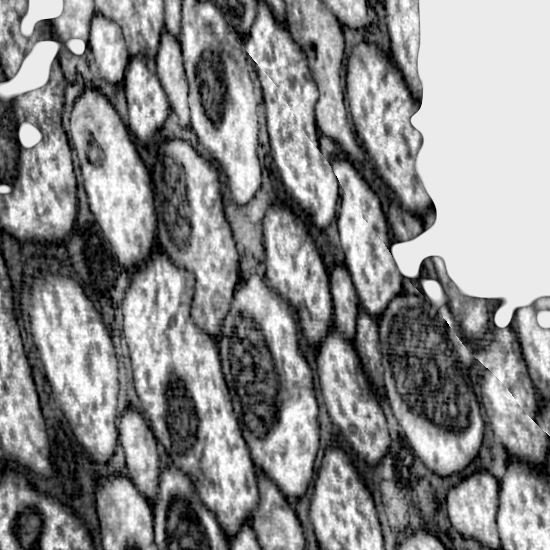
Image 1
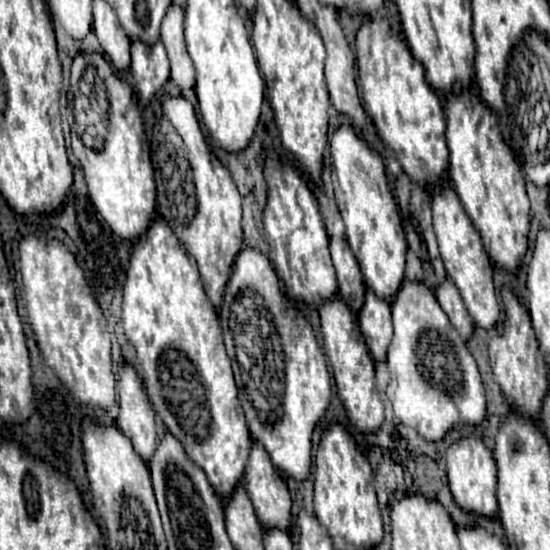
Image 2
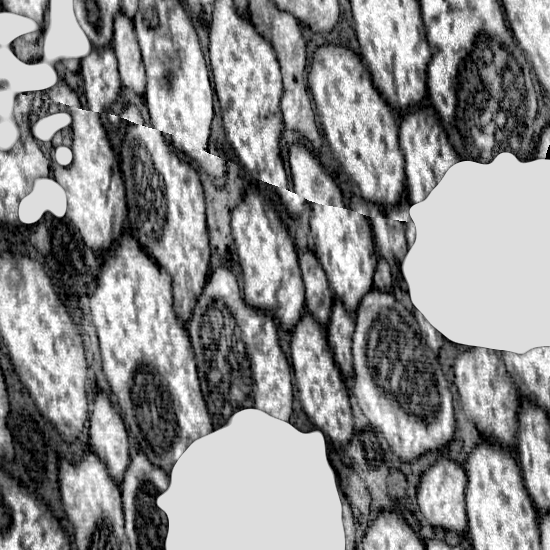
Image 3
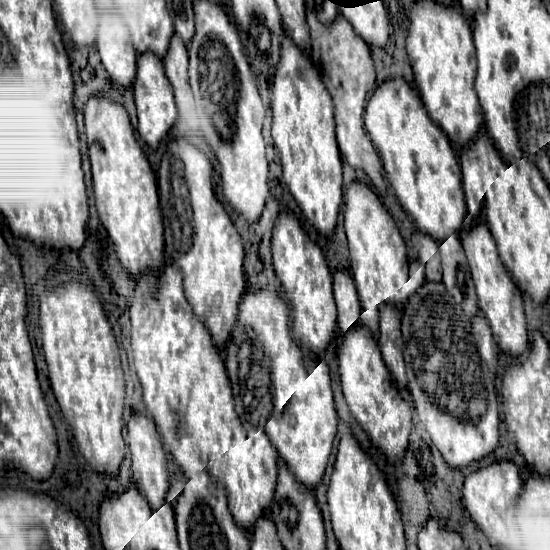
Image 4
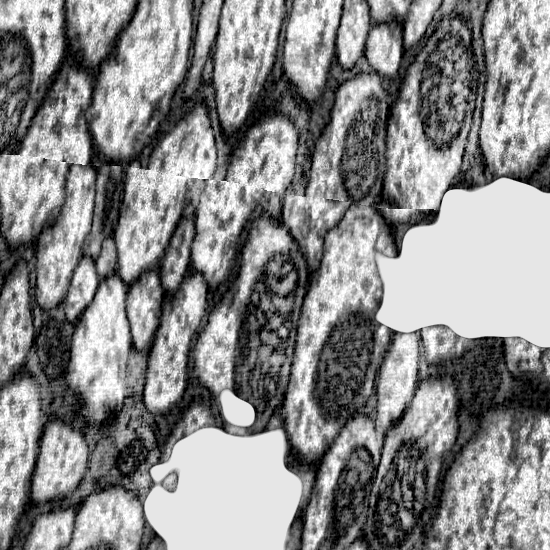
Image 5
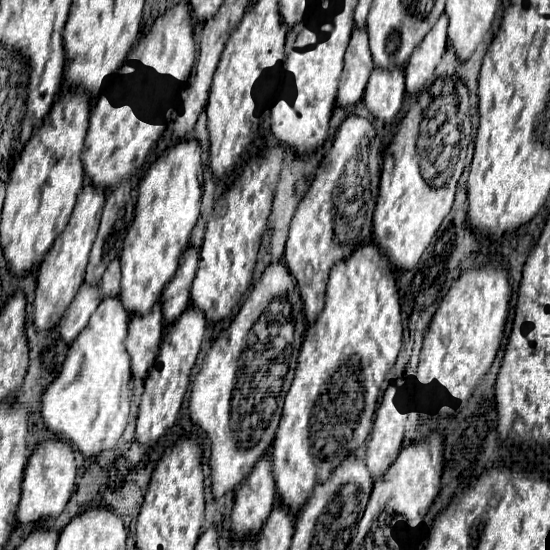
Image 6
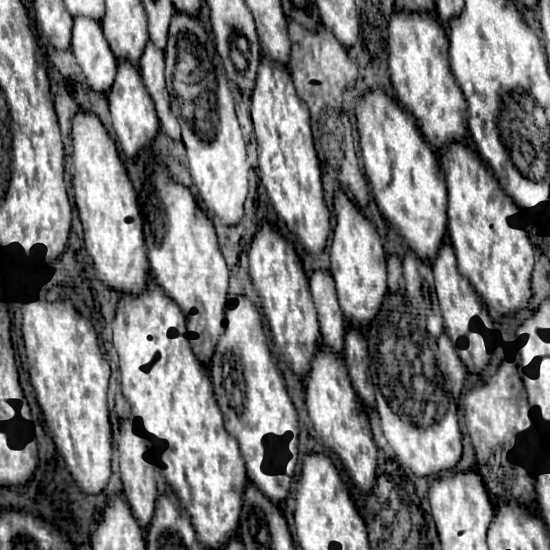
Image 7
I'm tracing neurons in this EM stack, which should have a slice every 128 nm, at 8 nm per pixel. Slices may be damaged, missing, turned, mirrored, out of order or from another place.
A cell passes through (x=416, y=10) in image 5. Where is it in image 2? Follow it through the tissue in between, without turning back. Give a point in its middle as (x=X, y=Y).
(x=115, y=44)

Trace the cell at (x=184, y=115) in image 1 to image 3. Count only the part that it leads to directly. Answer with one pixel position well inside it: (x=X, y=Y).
(x=132, y=72)

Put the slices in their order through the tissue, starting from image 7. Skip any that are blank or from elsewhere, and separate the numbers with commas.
7, 4, 1, 3, 2, 6, 5

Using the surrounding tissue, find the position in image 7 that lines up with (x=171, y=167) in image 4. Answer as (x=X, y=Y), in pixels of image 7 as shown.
(x=153, y=164)

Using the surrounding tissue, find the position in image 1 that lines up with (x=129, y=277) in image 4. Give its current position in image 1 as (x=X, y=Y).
(x=120, y=283)

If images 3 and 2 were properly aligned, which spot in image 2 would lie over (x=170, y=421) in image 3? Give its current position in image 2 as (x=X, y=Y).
(x=197, y=415)

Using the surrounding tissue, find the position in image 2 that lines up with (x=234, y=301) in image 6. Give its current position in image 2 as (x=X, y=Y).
(x=294, y=276)

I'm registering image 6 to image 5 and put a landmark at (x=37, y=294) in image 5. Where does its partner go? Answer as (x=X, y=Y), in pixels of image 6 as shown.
(x=35, y=309)

